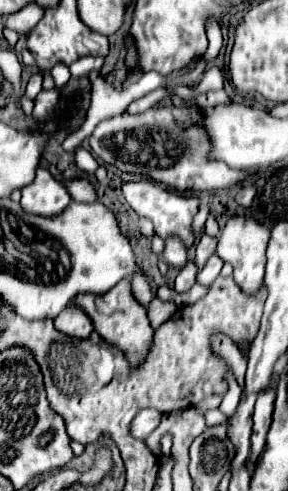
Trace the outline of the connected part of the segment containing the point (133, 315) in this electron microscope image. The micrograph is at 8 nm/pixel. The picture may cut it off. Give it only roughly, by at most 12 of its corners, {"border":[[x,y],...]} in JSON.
{"border":[[129,280],[109,292],[77,294],[95,332],[143,362],[153,338]]}

